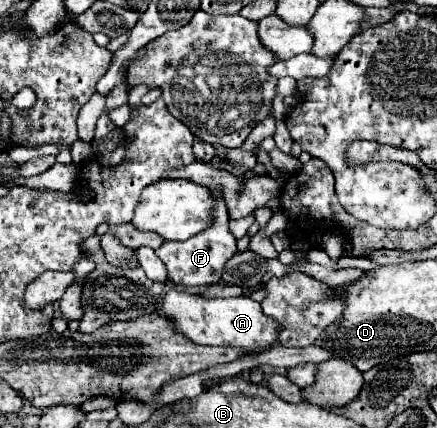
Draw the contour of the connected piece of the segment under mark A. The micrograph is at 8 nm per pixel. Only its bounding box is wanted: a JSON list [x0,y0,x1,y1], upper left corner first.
[163,290,281,350]

